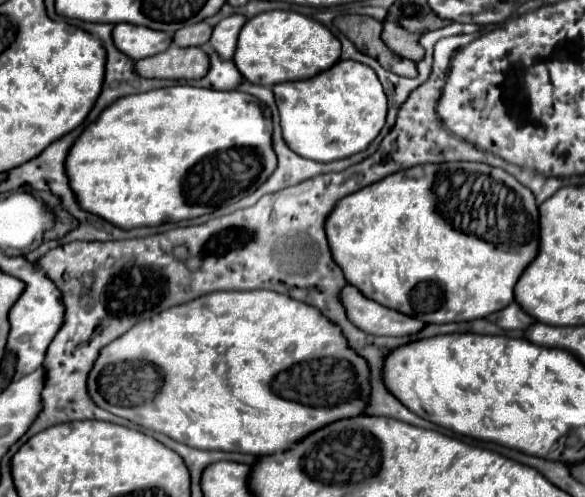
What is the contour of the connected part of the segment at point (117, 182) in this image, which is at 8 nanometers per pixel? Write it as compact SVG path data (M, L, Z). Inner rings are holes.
M191 85L163 87L121 97L81 133L67 157L71 189L79 193L83 209L123 229L195 219L213 213L257 191L271 177L275 167L273 121L267 109L245 101L245 93L241 91L215 91Z

